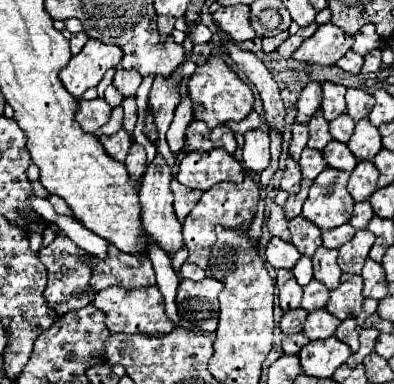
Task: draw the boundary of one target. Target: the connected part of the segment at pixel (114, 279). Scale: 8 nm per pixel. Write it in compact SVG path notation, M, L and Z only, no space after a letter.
M109 246L107 260L91 256L93 276L91 290L99 292L110 286L135 289L156 284L155 272L147 256L135 256L119 252L115 246Z

